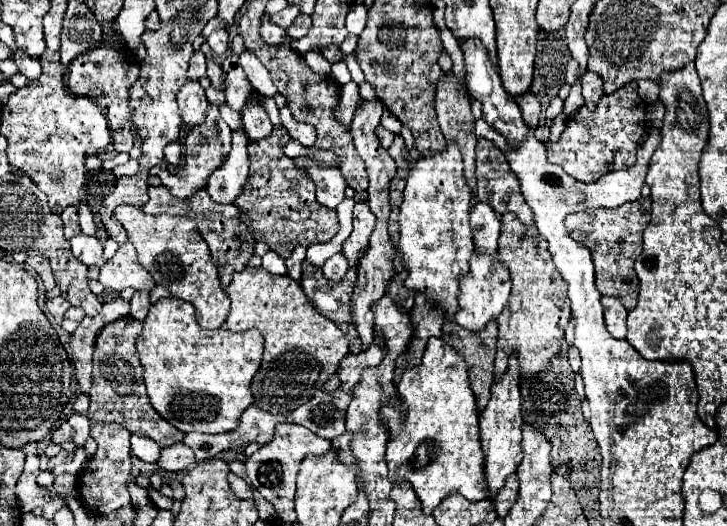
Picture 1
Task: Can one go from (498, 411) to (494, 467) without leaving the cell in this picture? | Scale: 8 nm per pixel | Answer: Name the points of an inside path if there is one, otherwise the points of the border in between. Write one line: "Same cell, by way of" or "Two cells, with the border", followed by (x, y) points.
Same cell, by way of (501, 433), (489, 464)

